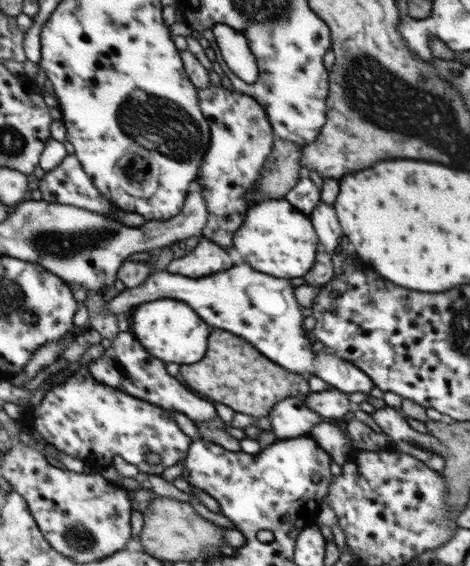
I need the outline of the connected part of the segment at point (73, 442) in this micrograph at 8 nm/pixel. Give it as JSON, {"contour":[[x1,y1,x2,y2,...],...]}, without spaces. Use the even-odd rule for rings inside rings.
{"contour":[[100,343,90,345,81,358,80,368,64,380,57,380,54,385,50,385,49,389,40,394,32,403,30,424,44,438,45,443,72,458,82,460,92,473,112,466,114,457,121,456,125,462,136,465,140,473,160,476,168,467,186,459,192,438,180,429,168,409,133,397,123,390,108,386,94,378,88,363,104,356,104,350],[148,451,160,455,160,464,150,465,146,462,144,453]]}

